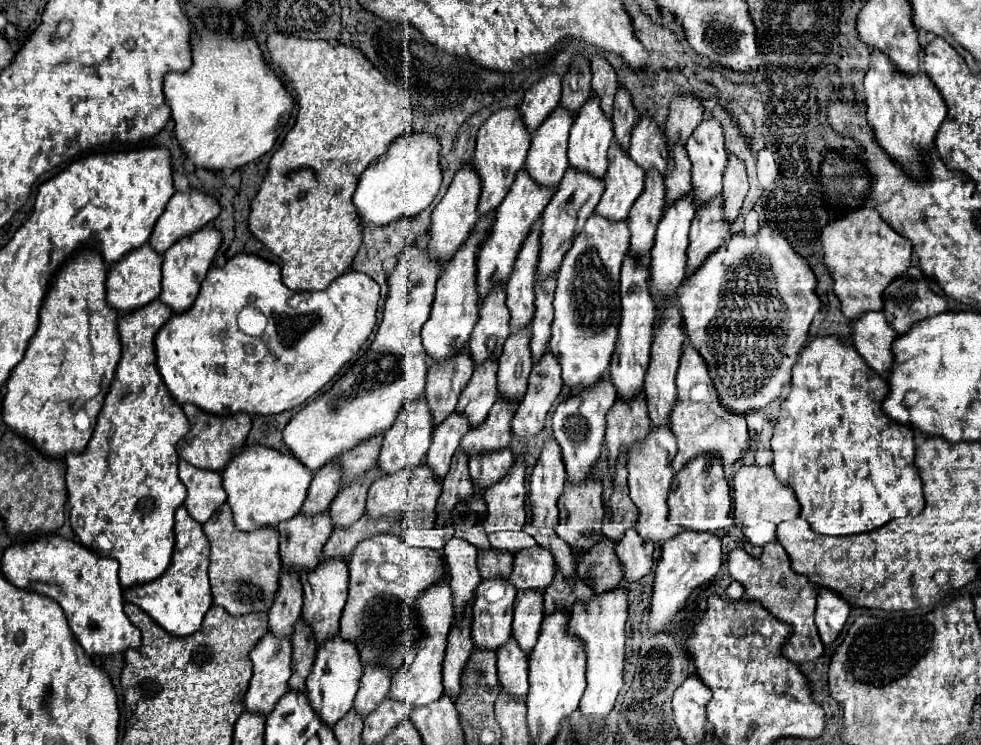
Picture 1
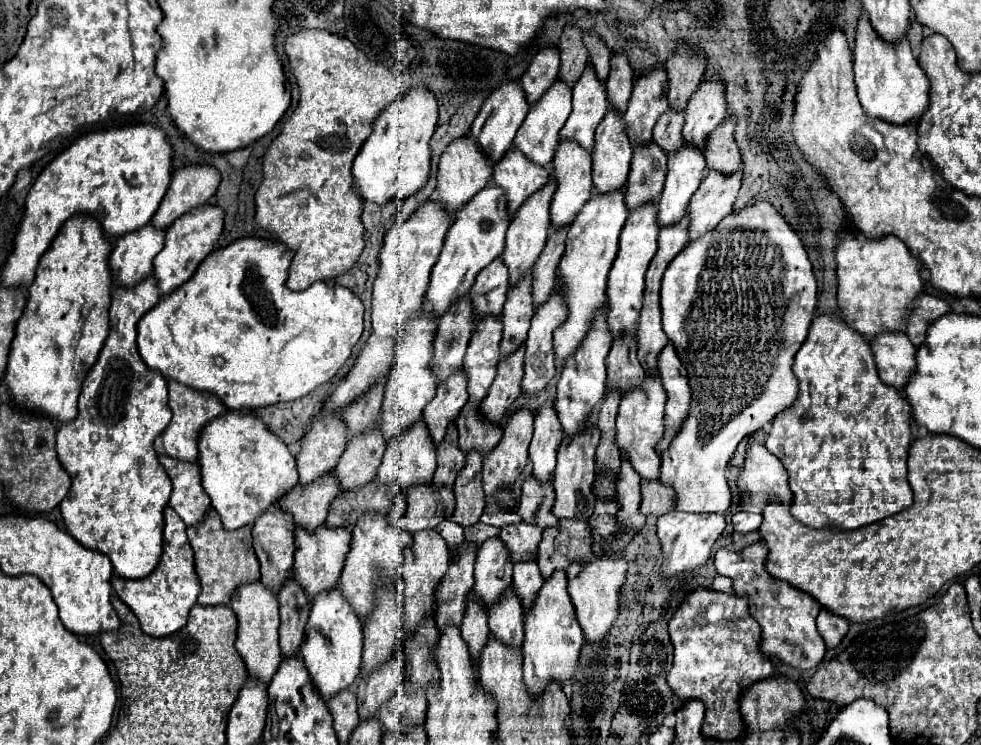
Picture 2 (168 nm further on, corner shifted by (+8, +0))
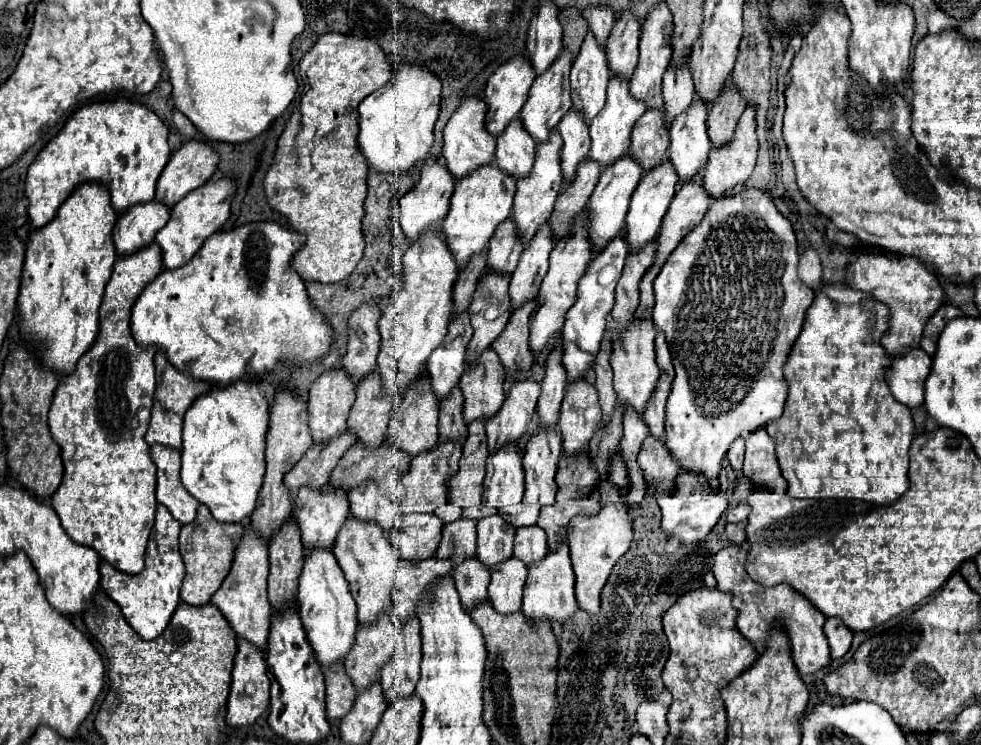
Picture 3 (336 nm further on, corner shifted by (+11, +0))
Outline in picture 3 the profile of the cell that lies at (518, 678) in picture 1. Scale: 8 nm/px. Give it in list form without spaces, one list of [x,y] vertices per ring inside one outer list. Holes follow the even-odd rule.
[[[512,558],[492,568],[492,580],[488,586],[490,604],[498,614],[514,614],[522,608],[522,588],[528,568],[520,560]]]

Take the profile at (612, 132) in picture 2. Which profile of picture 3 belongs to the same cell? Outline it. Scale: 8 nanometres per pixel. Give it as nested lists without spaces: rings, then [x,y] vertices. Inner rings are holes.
[[[612,76],[610,84],[608,84],[606,104],[604,104],[604,108],[596,114],[596,118],[590,124],[590,136],[592,136],[590,160],[594,160],[600,168],[608,168],[608,166],[616,164],[628,152],[632,126],[644,114],[644,104],[640,104],[638,100],[632,100],[628,88],[630,88],[628,80],[616,80]]]

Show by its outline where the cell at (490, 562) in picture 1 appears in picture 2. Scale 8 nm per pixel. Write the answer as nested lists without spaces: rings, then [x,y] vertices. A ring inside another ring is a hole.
[[[483,522],[473,524],[471,528],[465,528],[465,538],[467,538],[469,542],[475,542],[475,544],[481,544],[481,542],[487,540],[489,536],[497,536],[497,534],[499,534],[499,530],[491,528],[491,526],[483,524]]]

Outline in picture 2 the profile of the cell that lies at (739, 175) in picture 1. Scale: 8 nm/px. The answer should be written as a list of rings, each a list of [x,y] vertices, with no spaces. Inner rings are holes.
[[[727,116],[711,136],[707,136],[707,148],[705,158],[707,166],[715,168],[723,174],[733,174],[741,164],[741,152],[735,142],[735,120],[733,116]]]

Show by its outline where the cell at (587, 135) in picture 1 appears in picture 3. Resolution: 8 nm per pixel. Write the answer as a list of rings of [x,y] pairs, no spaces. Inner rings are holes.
[[[588,32],[570,72],[572,110],[580,112],[586,124],[590,124],[592,118],[602,110],[610,76],[606,54],[600,46],[596,46],[592,32]]]

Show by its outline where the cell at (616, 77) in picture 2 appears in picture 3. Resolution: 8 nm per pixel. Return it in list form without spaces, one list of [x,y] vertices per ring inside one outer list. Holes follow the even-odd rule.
[[[632,12],[622,14],[606,42],[606,58],[610,72],[614,76],[630,78],[636,62],[638,62],[638,36],[640,36],[640,24],[634,18]]]

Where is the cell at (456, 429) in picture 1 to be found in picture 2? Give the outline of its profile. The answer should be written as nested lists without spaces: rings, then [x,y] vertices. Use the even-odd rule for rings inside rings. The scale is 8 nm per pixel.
[[[459,370],[455,372],[455,376],[449,376],[443,384],[437,386],[435,398],[423,410],[423,418],[435,444],[443,440],[449,422],[453,422],[459,416],[465,402],[467,402],[467,380],[463,380],[463,370]]]

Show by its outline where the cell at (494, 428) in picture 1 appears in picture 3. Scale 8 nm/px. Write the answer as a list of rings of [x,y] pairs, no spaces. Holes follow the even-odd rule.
[[[534,300],[518,308],[516,314],[510,316],[508,326],[498,336],[492,350],[498,354],[500,364],[504,366],[506,374],[514,374],[518,370],[516,362],[524,362],[524,370],[530,370],[532,356],[528,356],[528,316],[534,310]]]

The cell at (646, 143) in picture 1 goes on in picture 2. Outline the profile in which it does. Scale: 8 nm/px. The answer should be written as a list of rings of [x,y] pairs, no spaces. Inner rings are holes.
[[[659,64],[635,82],[627,112],[623,114],[629,140],[635,144],[651,142],[653,126],[667,108],[667,70],[665,64]]]

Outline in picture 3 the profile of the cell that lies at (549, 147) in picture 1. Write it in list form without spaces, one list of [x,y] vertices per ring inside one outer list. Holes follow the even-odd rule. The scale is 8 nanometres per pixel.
[[[560,52],[560,58],[556,60],[556,64],[552,64],[552,68],[548,68],[548,72],[544,72],[544,76],[538,76],[530,88],[528,100],[524,104],[524,108],[520,110],[520,120],[524,130],[534,138],[536,144],[542,144],[550,138],[550,134],[556,130],[558,122],[562,120],[562,116],[570,110],[572,100],[570,100],[570,66],[572,66],[572,54],[570,52]]]

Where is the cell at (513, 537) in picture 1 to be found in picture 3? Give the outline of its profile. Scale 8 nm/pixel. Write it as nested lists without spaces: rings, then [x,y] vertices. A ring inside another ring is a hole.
[[[520,446],[504,448],[496,456],[488,456],[482,504],[488,508],[504,508],[518,504],[524,494],[524,468],[520,468]]]

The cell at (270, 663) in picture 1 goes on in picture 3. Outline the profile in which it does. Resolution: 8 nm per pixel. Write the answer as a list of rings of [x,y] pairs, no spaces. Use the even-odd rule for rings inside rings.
[[[246,526],[240,548],[232,562],[232,570],[222,582],[222,588],[216,590],[216,594],[212,596],[212,604],[220,608],[220,612],[230,622],[238,638],[254,644],[264,654],[266,654],[270,622],[272,622],[272,608],[266,596],[266,578],[268,578],[268,546],[250,530],[250,526]]]

